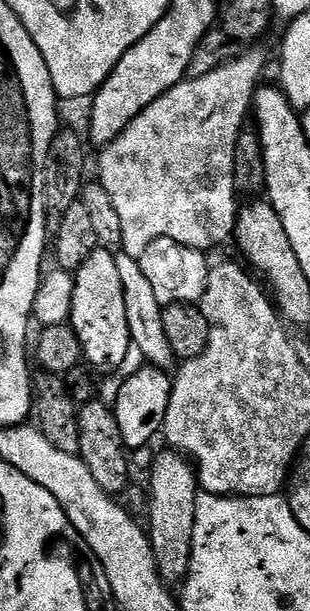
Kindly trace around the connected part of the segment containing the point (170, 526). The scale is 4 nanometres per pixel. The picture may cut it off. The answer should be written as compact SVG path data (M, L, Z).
M165 451L150 469L150 525L148 536L156 559L158 574L167 583L185 582L190 569L194 515L200 486L197 472L189 460L177 451Z

